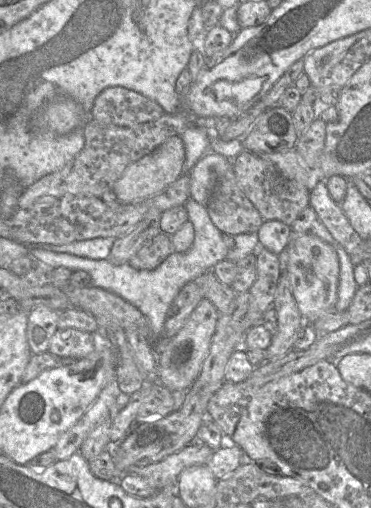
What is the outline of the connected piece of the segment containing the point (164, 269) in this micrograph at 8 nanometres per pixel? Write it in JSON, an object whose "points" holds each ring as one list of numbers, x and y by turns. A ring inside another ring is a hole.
{"points":[[189,199,184,207,188,212,188,221,194,226,194,242,189,250,170,254,154,270,138,270,129,263,116,265,109,259,93,260,69,253,53,252,40,248,31,248,30,255,43,266,52,269,65,267,71,271,86,271,91,276,91,285,117,294,137,307,148,319,154,334,154,340,164,336,164,324,167,313,181,289,202,274,212,271,213,267,227,258,229,248,222,239,222,232,213,224,206,205]]}

